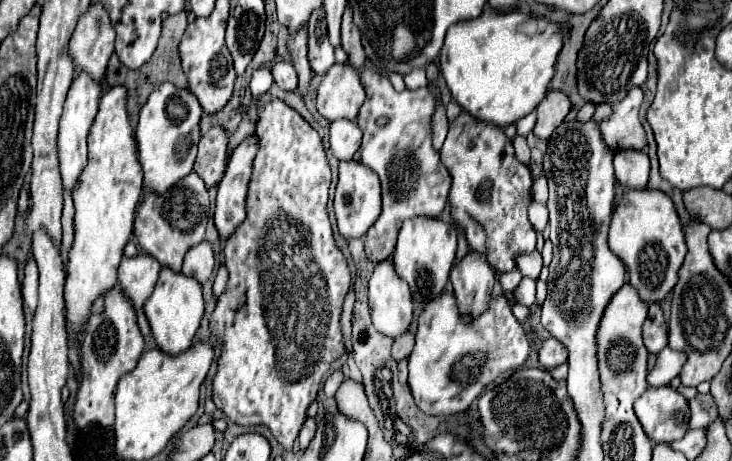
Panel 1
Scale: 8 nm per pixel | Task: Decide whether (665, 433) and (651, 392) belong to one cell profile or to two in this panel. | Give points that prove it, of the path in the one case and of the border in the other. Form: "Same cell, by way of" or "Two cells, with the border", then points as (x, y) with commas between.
Same cell, by way of (669, 412)

